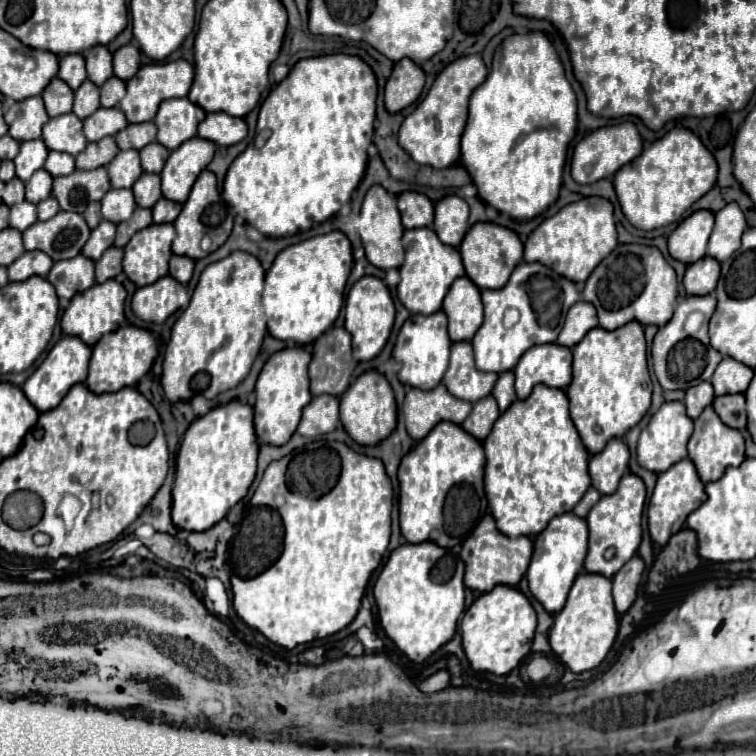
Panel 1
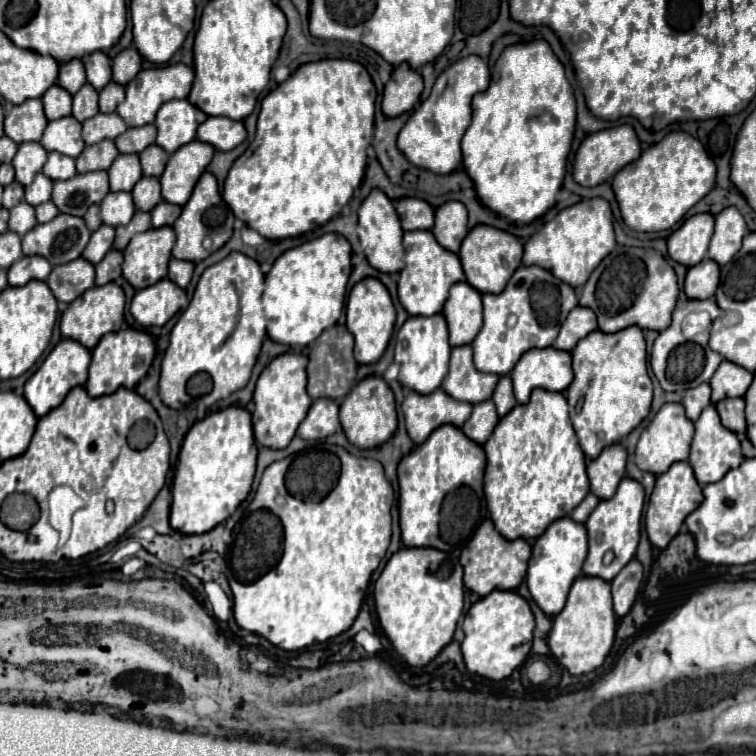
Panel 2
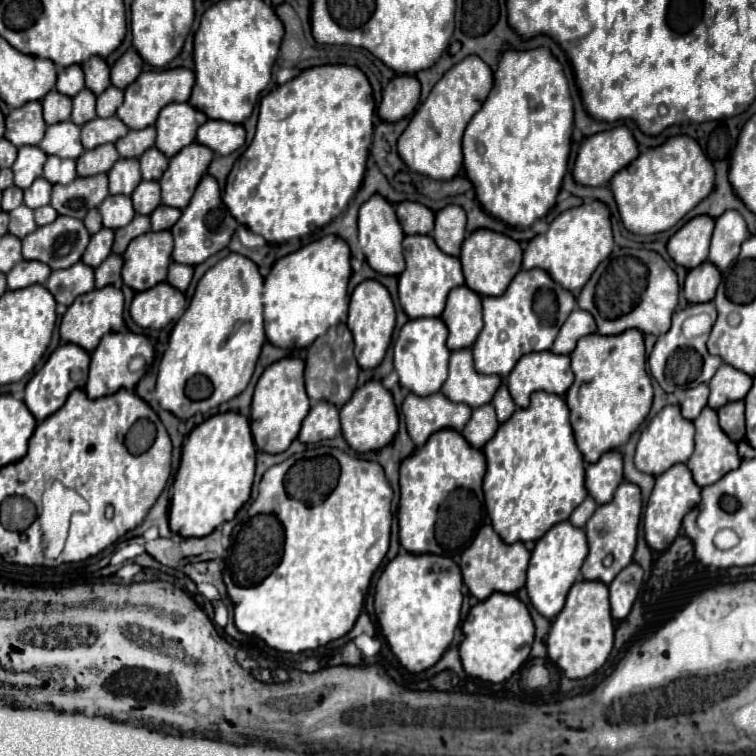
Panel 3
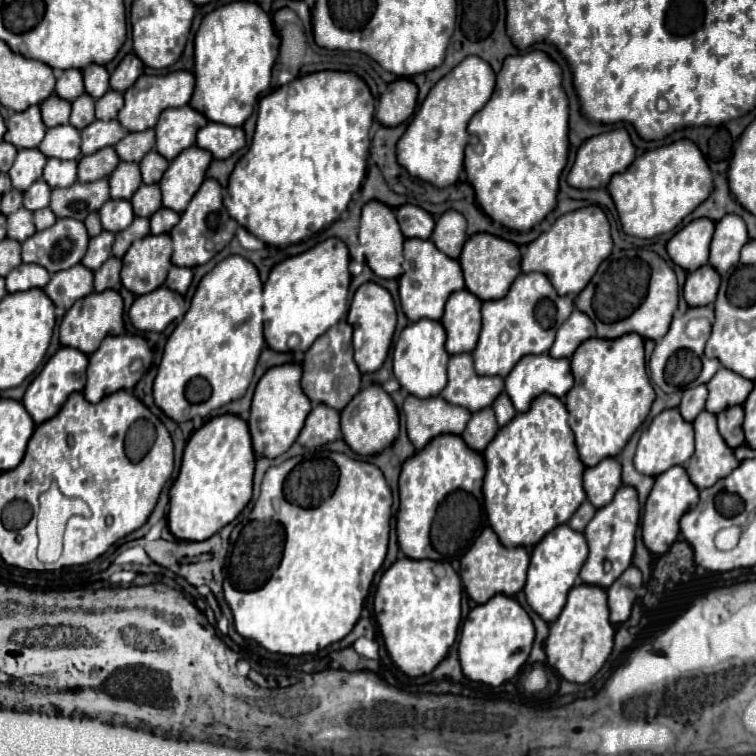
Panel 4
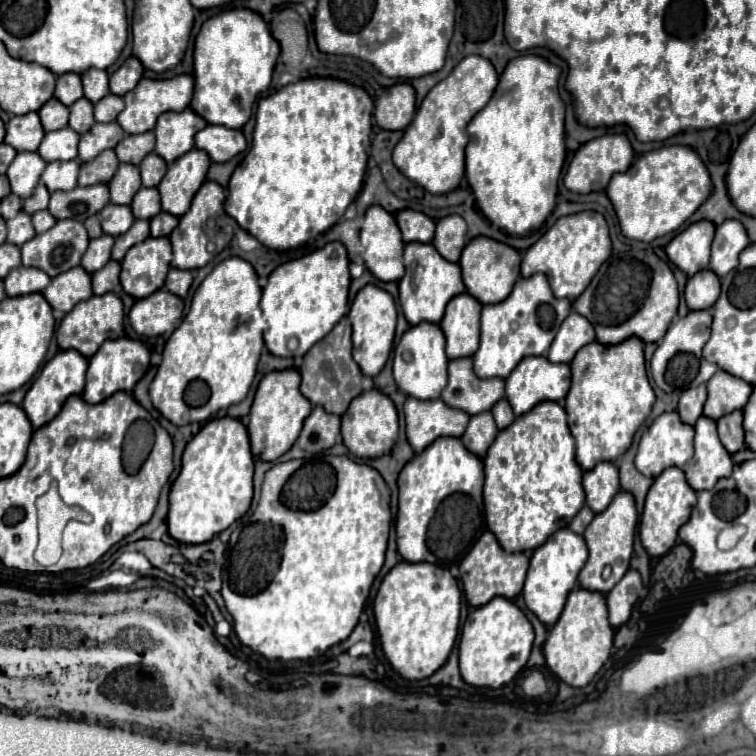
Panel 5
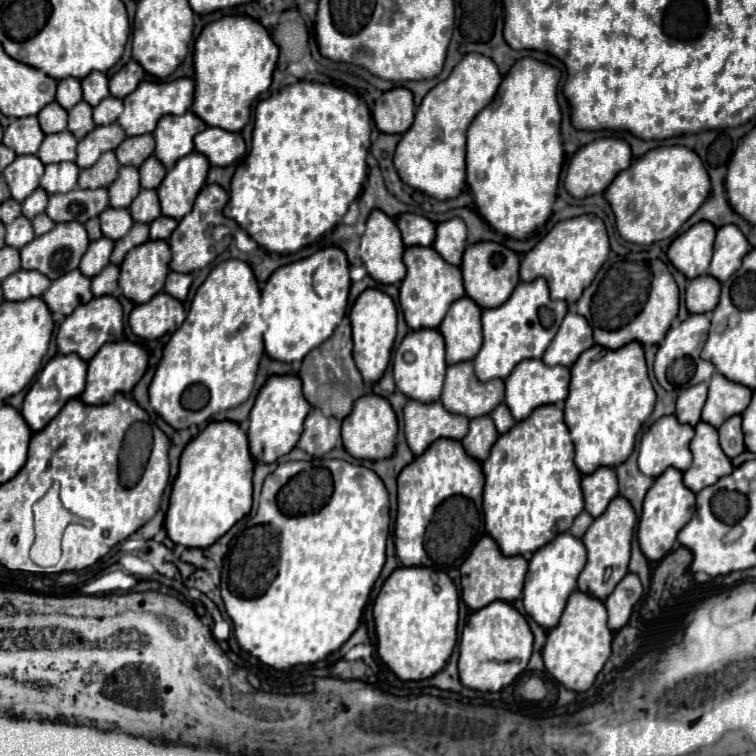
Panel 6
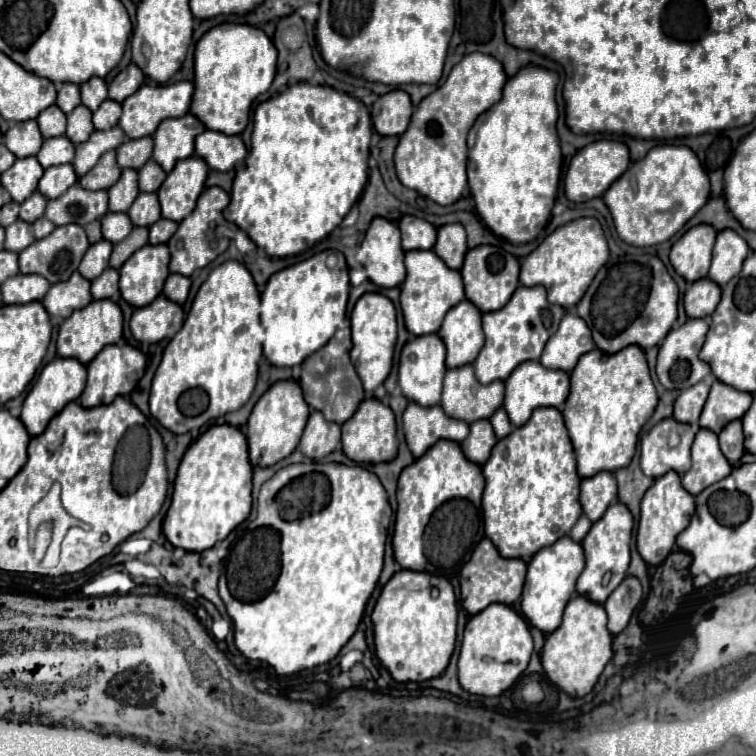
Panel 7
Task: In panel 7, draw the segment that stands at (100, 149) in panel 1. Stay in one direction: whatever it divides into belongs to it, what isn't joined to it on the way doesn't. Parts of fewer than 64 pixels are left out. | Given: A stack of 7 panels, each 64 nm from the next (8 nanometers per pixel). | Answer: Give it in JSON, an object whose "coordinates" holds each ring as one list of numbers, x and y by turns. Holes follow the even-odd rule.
{"coordinates":[[108,150,98,164,78,180,80,186,84,186,86,190,108,190,110,186,114,186,120,178,122,170,116,164,116,150]]}

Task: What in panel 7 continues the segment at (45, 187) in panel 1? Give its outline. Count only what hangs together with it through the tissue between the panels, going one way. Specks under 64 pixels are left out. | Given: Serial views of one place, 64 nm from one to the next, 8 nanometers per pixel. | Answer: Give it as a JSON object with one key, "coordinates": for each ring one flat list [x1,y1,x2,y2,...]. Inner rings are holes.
{"coordinates":[[34,192,28,200,20,204,20,220,32,224,36,218,42,218,46,210,46,198,40,192]]}

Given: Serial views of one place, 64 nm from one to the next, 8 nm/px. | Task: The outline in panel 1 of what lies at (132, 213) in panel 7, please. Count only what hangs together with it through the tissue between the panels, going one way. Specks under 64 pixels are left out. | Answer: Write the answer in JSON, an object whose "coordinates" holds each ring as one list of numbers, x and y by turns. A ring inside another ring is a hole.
{"coordinates":[[142,174,136,184,132,186,132,192,134,192,134,198,136,198,136,204,138,206,144,206,144,208,152,208,160,198,162,198,162,192,160,192,160,176,158,174]]}

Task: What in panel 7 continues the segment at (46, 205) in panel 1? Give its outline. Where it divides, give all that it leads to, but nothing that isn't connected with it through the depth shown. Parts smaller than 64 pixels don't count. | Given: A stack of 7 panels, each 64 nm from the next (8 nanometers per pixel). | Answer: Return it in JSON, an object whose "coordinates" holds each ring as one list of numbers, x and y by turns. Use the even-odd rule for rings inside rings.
{"coordinates":[[38,218,34,224,32,224,32,232,34,232,34,238,40,240,40,238,46,238,56,226,52,222,48,222,48,218]]}

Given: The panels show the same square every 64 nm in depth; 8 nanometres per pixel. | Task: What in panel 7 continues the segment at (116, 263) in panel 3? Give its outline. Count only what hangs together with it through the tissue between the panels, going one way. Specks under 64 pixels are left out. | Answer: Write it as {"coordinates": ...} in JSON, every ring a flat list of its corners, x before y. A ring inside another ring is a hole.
{"coordinates":[[108,268,104,270,104,274,100,274,100,278,92,280,92,298,100,300,100,298,108,298,108,300,118,300,120,292,118,292,118,270]]}

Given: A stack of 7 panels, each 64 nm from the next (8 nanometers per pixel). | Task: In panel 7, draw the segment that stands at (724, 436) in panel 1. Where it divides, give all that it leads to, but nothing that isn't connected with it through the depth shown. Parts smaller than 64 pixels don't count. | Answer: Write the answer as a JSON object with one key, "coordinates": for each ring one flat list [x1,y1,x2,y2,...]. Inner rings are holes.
{"coordinates":[[698,430,692,444,692,468,682,476,682,486,696,496,710,484,726,478,730,472,732,466,720,452,718,436,710,430]]}

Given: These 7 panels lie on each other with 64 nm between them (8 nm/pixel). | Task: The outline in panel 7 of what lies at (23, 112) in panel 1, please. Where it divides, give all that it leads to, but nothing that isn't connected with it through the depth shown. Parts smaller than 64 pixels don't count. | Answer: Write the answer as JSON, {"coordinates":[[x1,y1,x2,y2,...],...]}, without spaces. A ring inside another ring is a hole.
{"coordinates":[[36,120,12,124,4,136,4,144,6,142,8,142,8,150,14,152,16,158,36,156,40,146,42,146,42,136,40,136]]}

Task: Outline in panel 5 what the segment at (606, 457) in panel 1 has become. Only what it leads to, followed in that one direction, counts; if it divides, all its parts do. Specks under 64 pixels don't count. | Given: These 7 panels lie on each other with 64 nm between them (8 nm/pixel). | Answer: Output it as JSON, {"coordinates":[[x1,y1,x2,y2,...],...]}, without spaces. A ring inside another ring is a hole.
{"coordinates":[[600,462,596,468,584,472,582,486,586,492,586,506,594,514,600,514,600,510,606,510,620,490,618,468,612,462]]}

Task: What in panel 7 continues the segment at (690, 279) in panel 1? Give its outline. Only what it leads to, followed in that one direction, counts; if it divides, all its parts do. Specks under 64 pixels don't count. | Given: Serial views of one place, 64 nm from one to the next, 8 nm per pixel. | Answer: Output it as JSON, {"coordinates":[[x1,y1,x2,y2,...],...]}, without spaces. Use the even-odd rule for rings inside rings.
{"coordinates":[[696,280,684,292,684,310,688,318,710,316,720,302,720,286,712,280]]}

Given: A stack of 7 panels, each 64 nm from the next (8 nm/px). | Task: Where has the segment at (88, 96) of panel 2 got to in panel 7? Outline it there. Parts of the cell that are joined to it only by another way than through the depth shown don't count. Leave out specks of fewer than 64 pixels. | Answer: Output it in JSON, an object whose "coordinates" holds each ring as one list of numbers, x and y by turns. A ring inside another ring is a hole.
{"coordinates":[[76,106,70,114,68,114,68,128,66,128,66,138,74,144,86,142,90,138,90,134,94,132,94,124,92,124,92,112,86,106]]}

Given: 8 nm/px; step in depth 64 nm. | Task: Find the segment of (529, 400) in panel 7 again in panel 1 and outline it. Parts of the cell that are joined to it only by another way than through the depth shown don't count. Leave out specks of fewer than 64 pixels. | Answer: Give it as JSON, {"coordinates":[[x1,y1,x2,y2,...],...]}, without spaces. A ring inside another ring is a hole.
{"coordinates":[[558,344,532,346,516,364,516,396,528,398,536,384,566,388,572,380,572,350]]}

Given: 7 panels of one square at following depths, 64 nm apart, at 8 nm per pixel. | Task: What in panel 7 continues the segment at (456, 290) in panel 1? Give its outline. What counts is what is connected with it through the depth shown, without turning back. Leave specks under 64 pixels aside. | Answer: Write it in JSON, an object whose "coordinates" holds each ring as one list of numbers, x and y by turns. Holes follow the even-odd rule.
{"coordinates":[[468,300,456,304,448,310,438,334,444,338,448,368,472,364,484,346,480,310]]}

